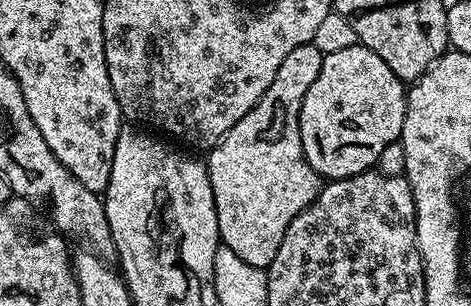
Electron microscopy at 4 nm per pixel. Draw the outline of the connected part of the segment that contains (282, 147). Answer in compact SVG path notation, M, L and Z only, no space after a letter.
M312 43L291 51L257 106L224 134L210 149L211 157L206 157L222 247L233 250L249 266L267 269L277 258L281 238L285 238L293 218L319 196L321 177L303 153L299 115L305 93L321 74L323 58L323 52Z

